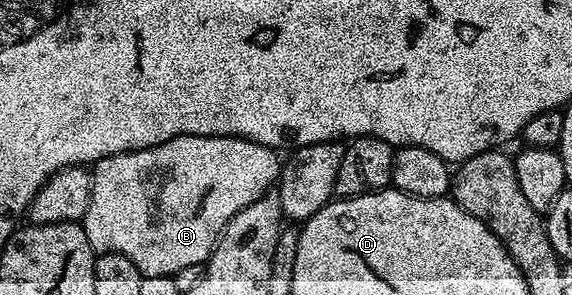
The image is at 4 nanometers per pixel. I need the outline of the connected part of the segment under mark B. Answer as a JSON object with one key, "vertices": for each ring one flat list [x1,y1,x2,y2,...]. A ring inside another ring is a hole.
{"vertices":[[182,135,181,137,173,137,161,145,153,145,149,149,130,151,129,153,99,159,90,168,91,192,89,193,89,205,85,209,81,220,81,226,85,229,85,237,89,237,89,245,94,247,96,252,112,251,113,253,121,253,133,265,137,265,140,273,149,277,173,276,179,270,188,268,189,265,206,264,207,258,213,253,219,235,225,229,225,225,229,225,229,221,233,217,237,217,237,213,241,213,241,209,245,209,245,205,253,205,253,201,257,201,262,195,268,194,276,186,281,170,281,155,280,159,279,155,280,152,274,147,257,145,253,141,241,137]]}

